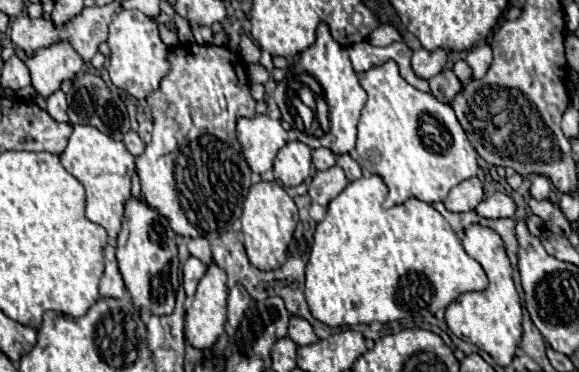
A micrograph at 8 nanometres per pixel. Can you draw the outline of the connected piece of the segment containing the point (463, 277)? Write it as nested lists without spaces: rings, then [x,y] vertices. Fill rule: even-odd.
[[[363,176],[329,202],[327,216],[317,224],[315,242],[305,270],[305,298],[311,314],[327,326],[357,326],[371,322],[393,322],[401,318],[427,318],[445,310],[461,294],[483,292],[487,276],[479,262],[465,250],[449,222],[431,206],[417,198],[405,204],[383,208],[385,184],[379,176]]]

